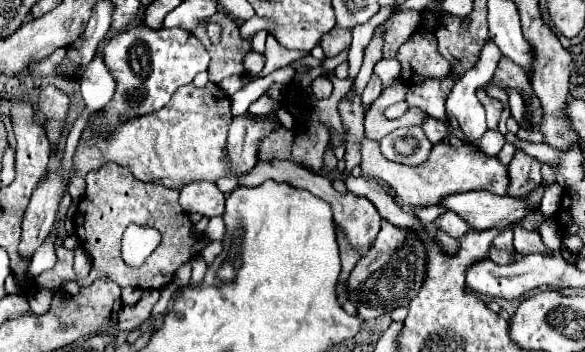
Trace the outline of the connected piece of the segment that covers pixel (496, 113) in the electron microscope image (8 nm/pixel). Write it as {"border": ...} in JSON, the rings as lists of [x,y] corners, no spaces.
{"border":[[[479,88],[477,96],[479,96],[479,102],[483,104],[483,108],[485,108],[485,112],[487,112],[487,126],[489,126],[491,130],[495,130],[497,124],[499,124],[499,118],[501,118],[501,110],[503,110],[501,102],[495,100],[495,98],[489,98],[483,88]]]}

